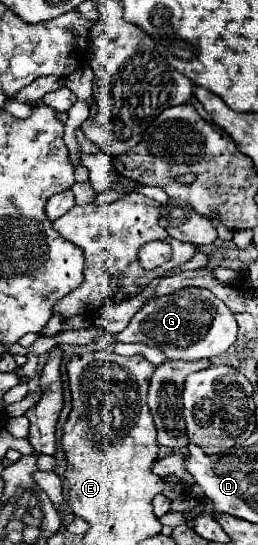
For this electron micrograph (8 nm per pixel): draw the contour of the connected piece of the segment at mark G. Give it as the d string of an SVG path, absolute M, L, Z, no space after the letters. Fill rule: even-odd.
M182 289L178 293L152 299L130 321L130 325L114 337L118 343L146 343L160 349L168 359L210 359L226 353L236 341L234 313L216 299L208 289Z

